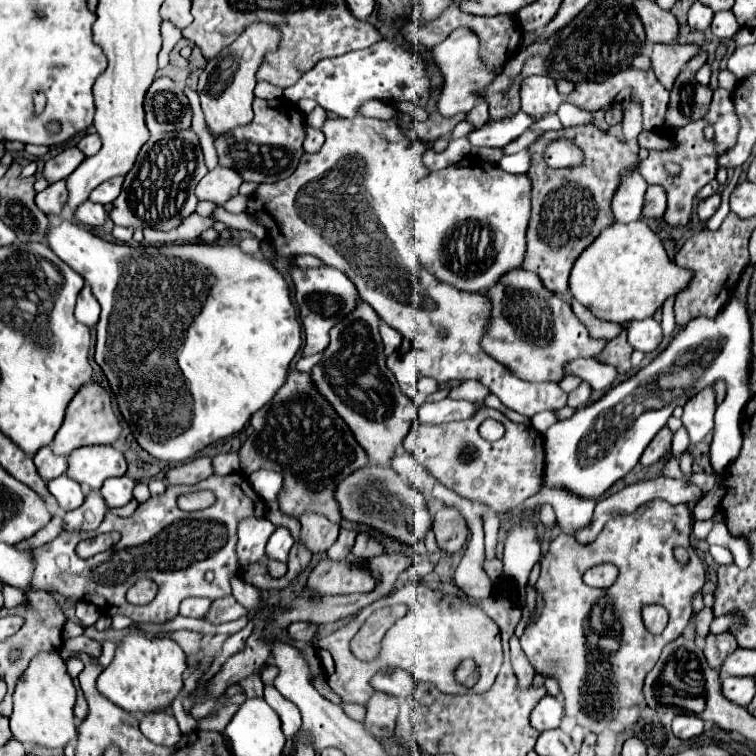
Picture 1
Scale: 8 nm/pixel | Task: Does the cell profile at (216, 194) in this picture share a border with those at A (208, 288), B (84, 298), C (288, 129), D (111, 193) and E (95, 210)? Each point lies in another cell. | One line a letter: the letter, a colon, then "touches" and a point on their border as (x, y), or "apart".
A: apart
B: apart
C: touches (233, 170)
D: apart
E: apart

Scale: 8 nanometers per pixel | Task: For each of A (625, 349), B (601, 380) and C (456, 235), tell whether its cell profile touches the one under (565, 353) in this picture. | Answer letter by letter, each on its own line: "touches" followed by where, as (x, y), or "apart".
A: touches (602, 349)
B: touches (572, 360)
C: touches (502, 276)

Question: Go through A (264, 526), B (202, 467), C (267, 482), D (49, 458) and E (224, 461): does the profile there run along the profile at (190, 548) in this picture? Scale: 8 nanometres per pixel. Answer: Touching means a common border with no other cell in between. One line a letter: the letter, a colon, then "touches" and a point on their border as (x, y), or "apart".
A: touches (237, 535)
B: touches (189, 484)
C: touches (255, 491)
D: apart
E: touches (226, 475)

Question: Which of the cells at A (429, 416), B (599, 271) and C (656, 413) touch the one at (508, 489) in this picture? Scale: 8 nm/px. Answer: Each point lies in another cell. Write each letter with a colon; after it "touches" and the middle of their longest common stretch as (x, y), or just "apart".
A: touches (454, 420)
B: apart
C: touches (544, 459)

